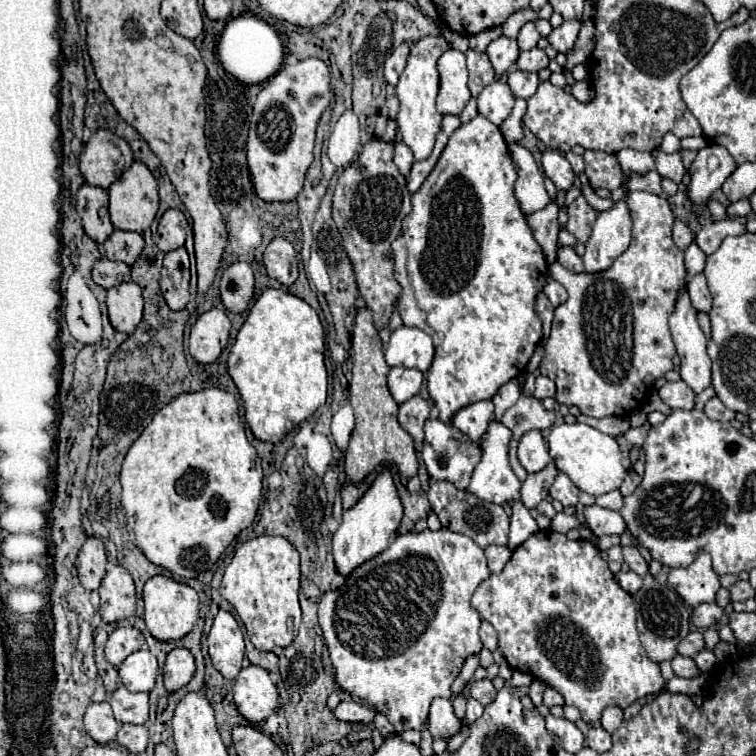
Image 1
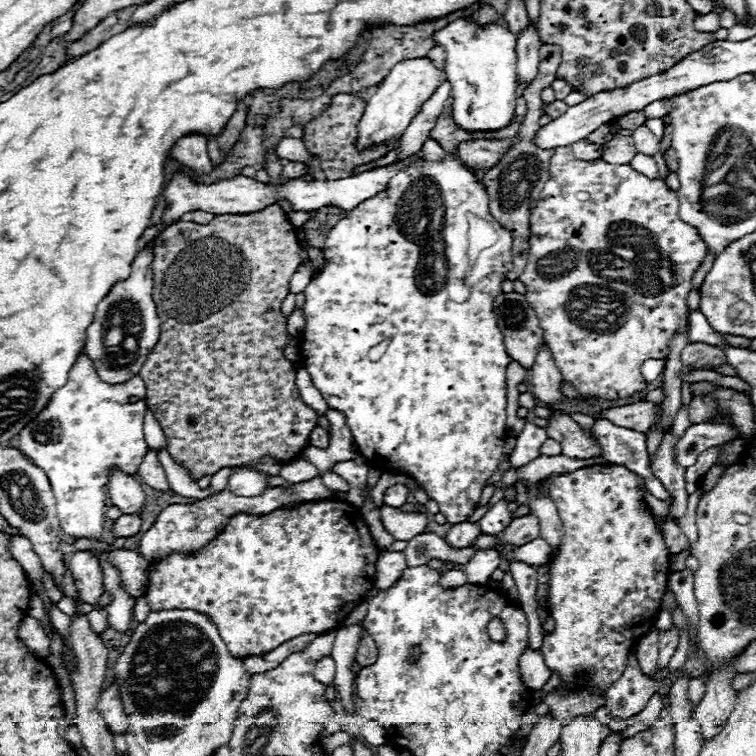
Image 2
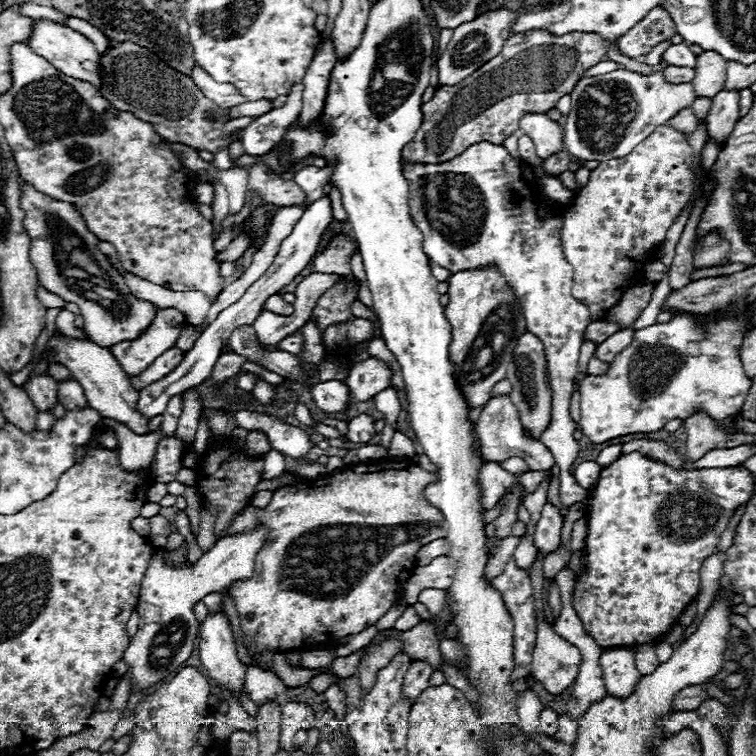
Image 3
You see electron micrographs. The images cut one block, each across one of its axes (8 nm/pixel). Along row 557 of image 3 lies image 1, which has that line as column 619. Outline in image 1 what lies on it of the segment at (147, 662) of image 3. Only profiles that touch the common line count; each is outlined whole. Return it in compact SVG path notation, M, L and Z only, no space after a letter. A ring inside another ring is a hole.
M624 148L616 154L620 166L622 166L622 172L628 174L628 172L648 172L648 170L654 170L654 164L656 164L656 158L652 152L640 152L640 150L632 150L632 148ZM624 200L616 202L614 208L600 212L598 220L592 226L592 236L586 244L584 270L602 272L612 266L612 262L628 248L630 244L632 220Z

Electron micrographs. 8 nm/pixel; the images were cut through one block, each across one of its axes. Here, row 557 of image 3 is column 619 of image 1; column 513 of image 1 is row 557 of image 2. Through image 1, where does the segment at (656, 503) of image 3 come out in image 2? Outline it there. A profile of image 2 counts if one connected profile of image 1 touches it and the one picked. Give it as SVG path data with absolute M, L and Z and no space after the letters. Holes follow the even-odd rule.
M616 464L588 466L570 474L552 474L536 486L526 484L528 494L544 492L550 496L564 526L562 550L550 560L548 612L556 628L544 638L540 648L546 666L560 672L562 686L578 686L578 682L584 682L580 688L590 692L606 690L622 676L630 648L642 634L652 630L660 612L662 594L670 576L670 552L644 504L644 494L638 488L640 484L644 484L644 480L638 474Z

